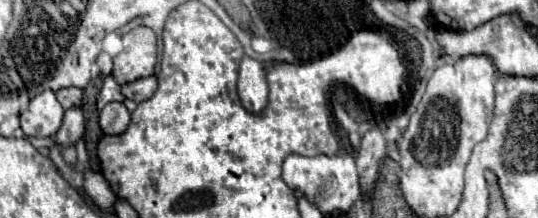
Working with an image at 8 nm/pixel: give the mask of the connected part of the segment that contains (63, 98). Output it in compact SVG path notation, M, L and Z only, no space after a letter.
M69 87L57 91L55 95L57 95L59 103L63 105L63 109L71 109L71 107L79 105L79 101L82 101L83 90L76 87Z

